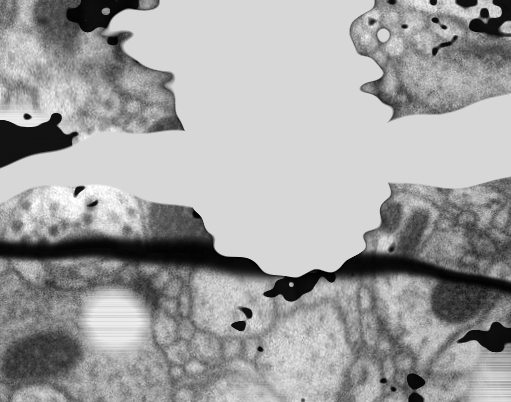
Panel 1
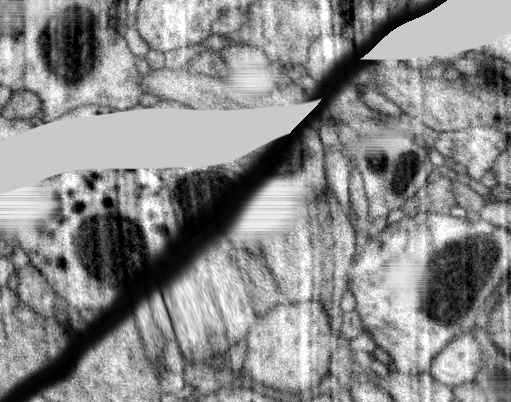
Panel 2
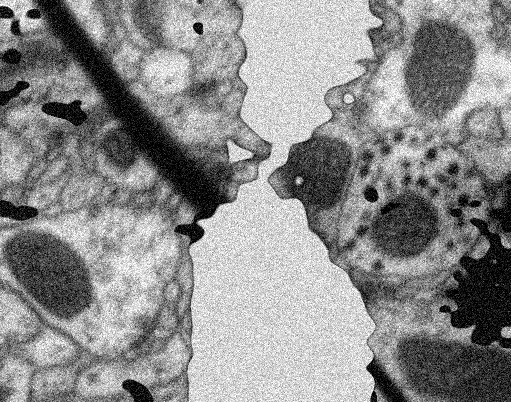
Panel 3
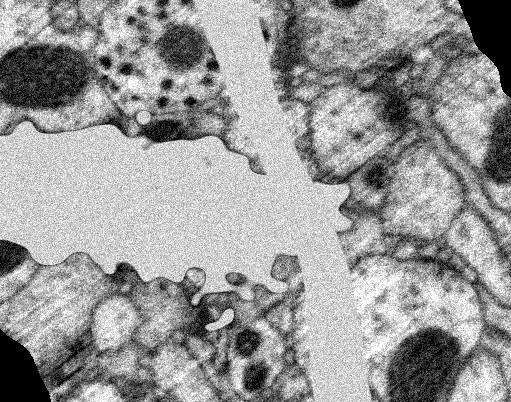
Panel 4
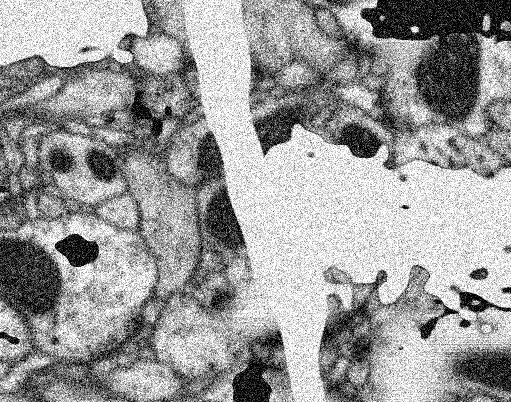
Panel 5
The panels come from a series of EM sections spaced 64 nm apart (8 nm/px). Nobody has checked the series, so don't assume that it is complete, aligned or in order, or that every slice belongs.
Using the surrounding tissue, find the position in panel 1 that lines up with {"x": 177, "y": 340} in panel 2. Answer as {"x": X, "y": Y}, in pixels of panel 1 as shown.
{"x": 191, "y": 321}

